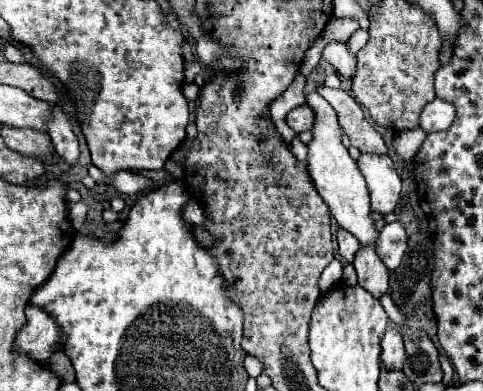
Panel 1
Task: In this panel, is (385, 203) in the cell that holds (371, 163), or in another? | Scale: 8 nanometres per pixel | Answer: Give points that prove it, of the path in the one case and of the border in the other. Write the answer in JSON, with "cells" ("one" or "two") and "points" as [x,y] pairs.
{"cells":"one","points":[[376,183]]}

